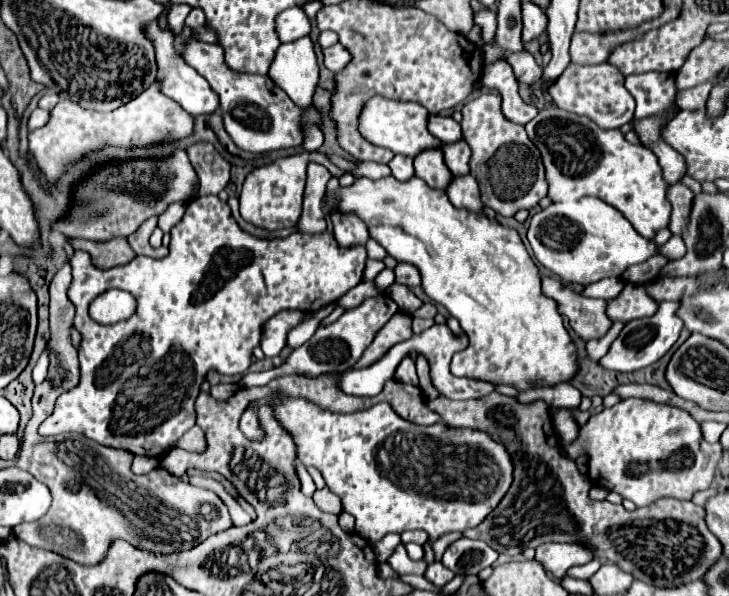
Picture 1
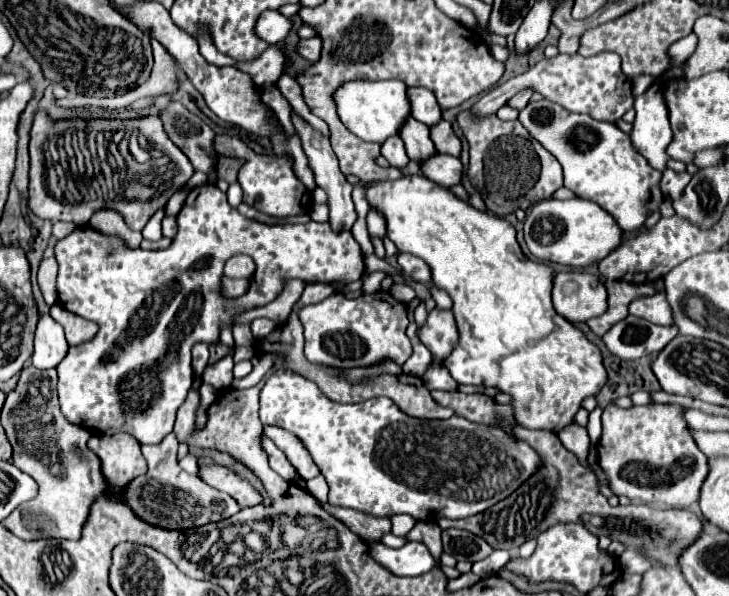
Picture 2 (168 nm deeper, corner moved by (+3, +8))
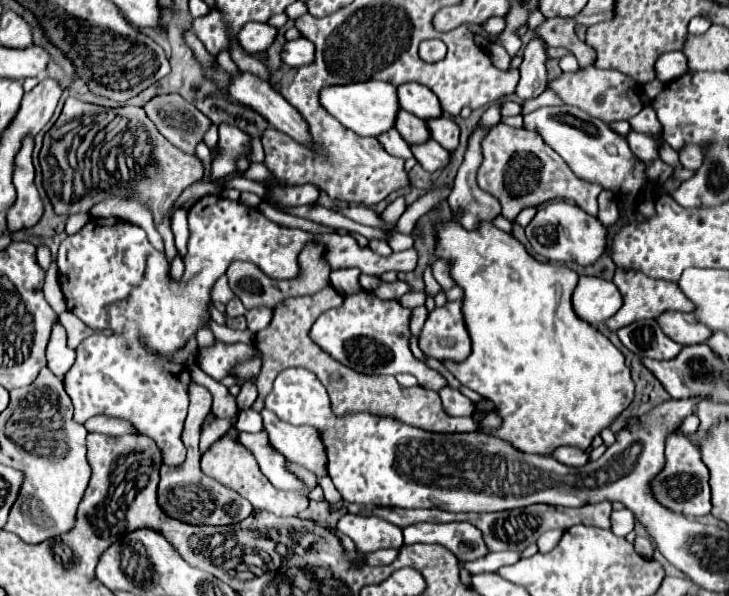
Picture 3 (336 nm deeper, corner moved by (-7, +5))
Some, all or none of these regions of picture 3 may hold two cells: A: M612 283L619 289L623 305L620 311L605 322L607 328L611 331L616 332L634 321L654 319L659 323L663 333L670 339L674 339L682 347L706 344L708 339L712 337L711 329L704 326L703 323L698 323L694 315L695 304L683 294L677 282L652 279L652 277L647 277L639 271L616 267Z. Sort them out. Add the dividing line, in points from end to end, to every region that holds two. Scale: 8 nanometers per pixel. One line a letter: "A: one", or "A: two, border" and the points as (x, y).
A: two, border (693, 313), (666, 310), (655, 319)

